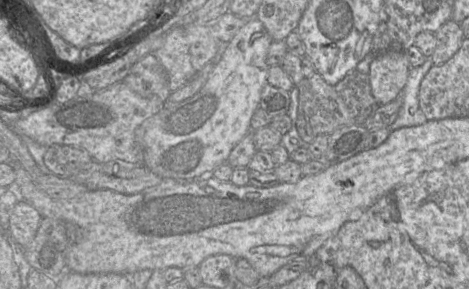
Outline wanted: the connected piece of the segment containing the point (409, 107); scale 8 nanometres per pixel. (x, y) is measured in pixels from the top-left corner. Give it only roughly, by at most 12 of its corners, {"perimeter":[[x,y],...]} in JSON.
{"perimeter":[[431,57],[410,69],[401,94],[402,106],[390,131],[427,121],[419,106],[421,81]]}

